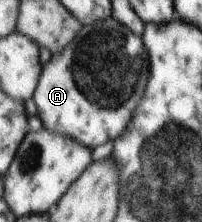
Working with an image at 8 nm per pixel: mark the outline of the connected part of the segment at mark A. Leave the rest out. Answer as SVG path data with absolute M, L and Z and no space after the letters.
M112 16L106 20L84 25L70 44L52 55L43 66L39 83L33 94L43 128L71 136L71 139L76 139L92 150L101 144L106 144L108 140L115 140L122 136L134 114L134 106L142 100L142 92L148 82L150 68L148 68L148 56L142 44L142 37L134 34Z

